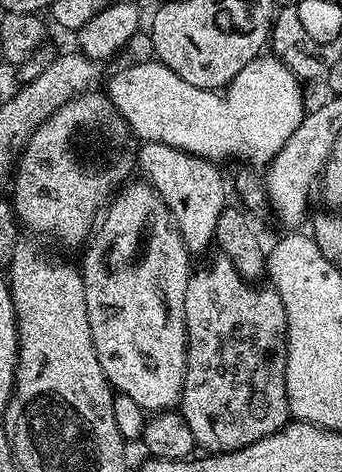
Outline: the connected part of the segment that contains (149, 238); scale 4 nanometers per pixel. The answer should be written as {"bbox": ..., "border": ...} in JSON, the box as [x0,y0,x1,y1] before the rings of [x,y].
{"bbox":[80,180,192,412],"border":[[[130,180],[111,197],[96,222],[96,229],[85,243],[86,255],[80,261],[82,279],[84,280],[84,301],[88,304],[88,324],[92,328],[92,344],[96,348],[96,360],[100,360],[100,368],[117,393],[136,400],[140,408],[147,412],[170,412],[182,401],[182,385],[186,375],[186,317],[184,316],[184,292],[188,292],[188,280],[192,273],[190,258],[192,252],[184,244],[181,232],[174,224],[170,209],[165,200],[150,186],[149,182]]]}

